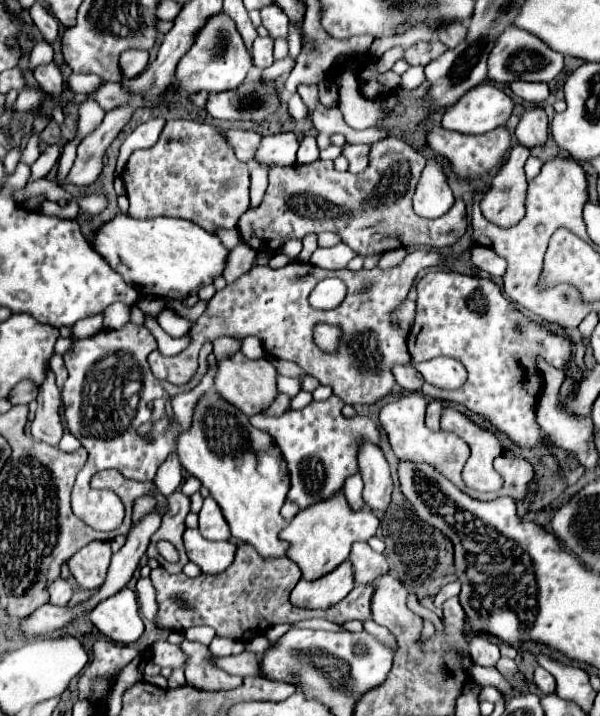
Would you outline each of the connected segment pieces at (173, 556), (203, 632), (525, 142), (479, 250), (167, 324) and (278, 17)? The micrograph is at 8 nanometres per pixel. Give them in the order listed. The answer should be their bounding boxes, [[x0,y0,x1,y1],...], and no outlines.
[[156,541,179,563],[184,626,214,646],[514,108,548,148],[472,246,506,280],[158,310,194,338],[260,6,288,38]]

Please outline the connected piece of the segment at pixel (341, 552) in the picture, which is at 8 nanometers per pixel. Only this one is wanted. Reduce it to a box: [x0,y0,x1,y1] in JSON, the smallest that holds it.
[280,490,380,580]

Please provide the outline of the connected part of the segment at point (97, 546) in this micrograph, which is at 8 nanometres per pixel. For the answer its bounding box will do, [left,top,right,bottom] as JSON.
[68,542,110,589]

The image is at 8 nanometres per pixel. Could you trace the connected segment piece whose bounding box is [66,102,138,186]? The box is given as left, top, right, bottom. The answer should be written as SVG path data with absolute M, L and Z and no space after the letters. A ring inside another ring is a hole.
M134 102L134 106L124 106L122 110L114 108L106 112L102 124L80 142L76 162L66 176L66 182L84 182L84 186L96 182L96 178L102 174L102 158L106 148L116 138L116 134L126 126L130 114L136 108L138 102Z

